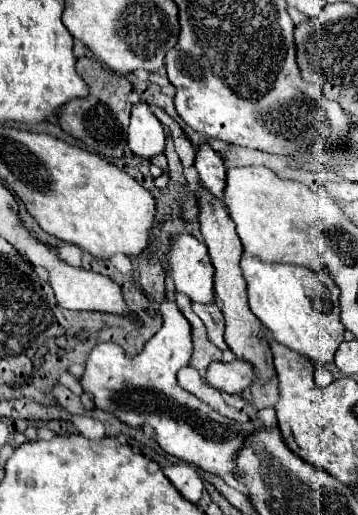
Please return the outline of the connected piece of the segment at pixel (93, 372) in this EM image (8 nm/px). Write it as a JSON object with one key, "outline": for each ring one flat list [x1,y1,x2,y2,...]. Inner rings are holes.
{"outline":[[168,294,160,306,160,312,164,326,134,358,130,358,118,344,98,344,92,348,80,378,82,390,92,396,94,408,116,416,126,426,152,428,154,440,164,452,184,462,192,462,214,476,230,474,240,478,242,474,238,472,236,458,246,442,248,430,252,434,264,430,264,426,254,422,242,424,234,418,228,418,210,408,198,396,180,388,176,382,176,372,188,366,192,358,190,324]]}

